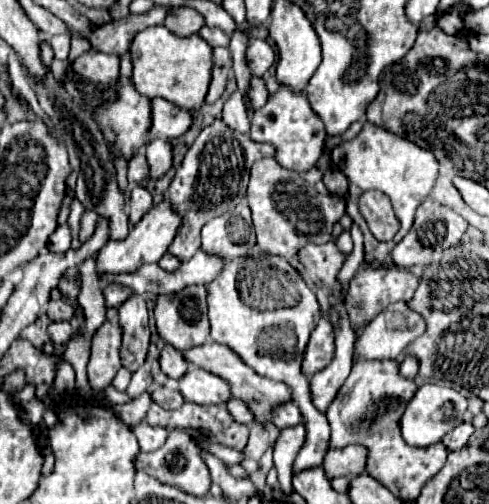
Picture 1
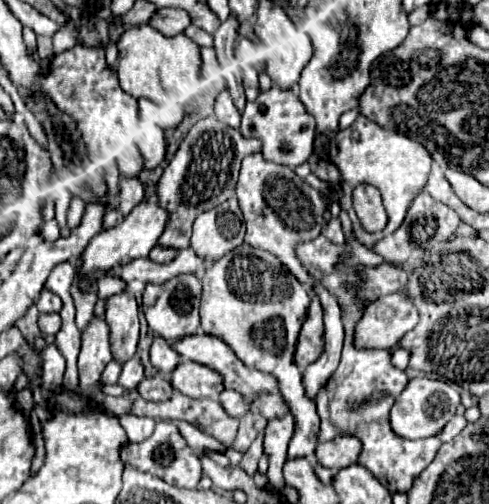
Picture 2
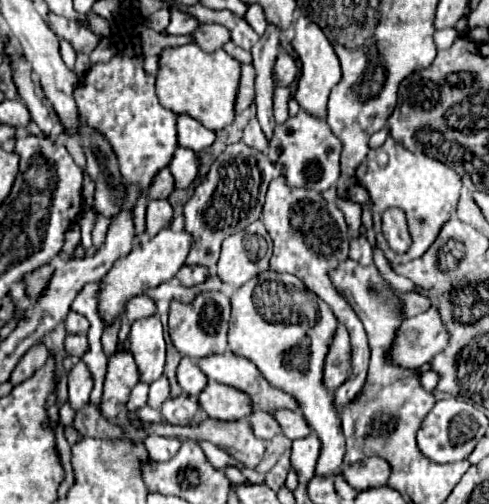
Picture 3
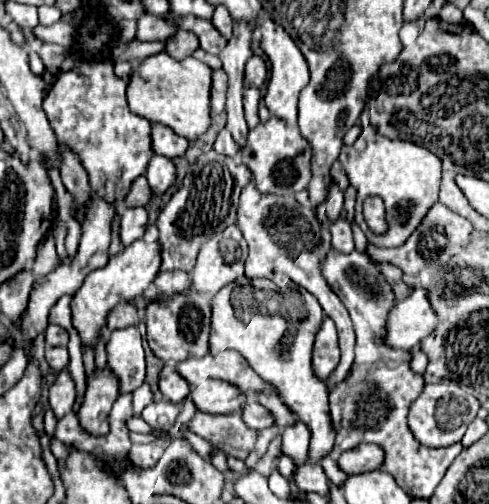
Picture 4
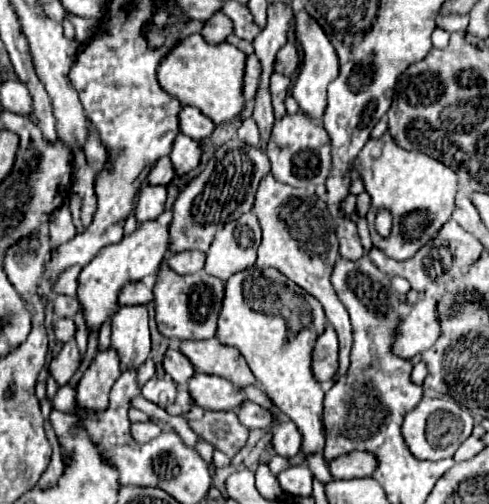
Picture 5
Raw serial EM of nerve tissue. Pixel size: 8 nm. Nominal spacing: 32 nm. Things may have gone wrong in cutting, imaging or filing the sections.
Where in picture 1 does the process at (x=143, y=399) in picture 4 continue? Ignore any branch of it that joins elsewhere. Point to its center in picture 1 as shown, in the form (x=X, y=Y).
(x=142, y=381)

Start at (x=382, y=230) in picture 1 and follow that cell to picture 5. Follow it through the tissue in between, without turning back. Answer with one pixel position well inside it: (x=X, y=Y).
(x=384, y=221)

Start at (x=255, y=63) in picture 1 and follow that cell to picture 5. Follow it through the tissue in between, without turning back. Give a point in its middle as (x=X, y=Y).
(x=287, y=60)

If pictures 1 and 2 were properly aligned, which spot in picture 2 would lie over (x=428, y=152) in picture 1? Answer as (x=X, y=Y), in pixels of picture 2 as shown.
(x=418, y=145)

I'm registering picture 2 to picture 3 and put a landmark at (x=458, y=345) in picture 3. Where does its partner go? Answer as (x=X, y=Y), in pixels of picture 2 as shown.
(x=433, y=322)

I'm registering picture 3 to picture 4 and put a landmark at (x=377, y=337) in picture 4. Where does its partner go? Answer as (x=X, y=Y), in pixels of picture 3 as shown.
(x=391, y=351)

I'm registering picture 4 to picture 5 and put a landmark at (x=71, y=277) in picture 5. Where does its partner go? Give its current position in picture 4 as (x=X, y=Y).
(x=61, y=306)

